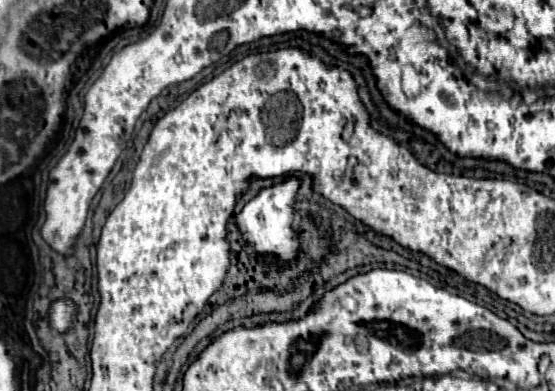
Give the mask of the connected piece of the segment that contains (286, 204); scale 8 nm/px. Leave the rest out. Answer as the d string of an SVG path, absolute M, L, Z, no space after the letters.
M290 178L282 184L260 190L260 194L242 208L242 212L236 216L236 222L244 234L246 252L258 252L258 254L264 254L268 260L278 258L284 262L296 256L298 242L294 240L294 230L292 230L292 222L294 222L292 204L296 198L296 190L298 190L298 180Z

